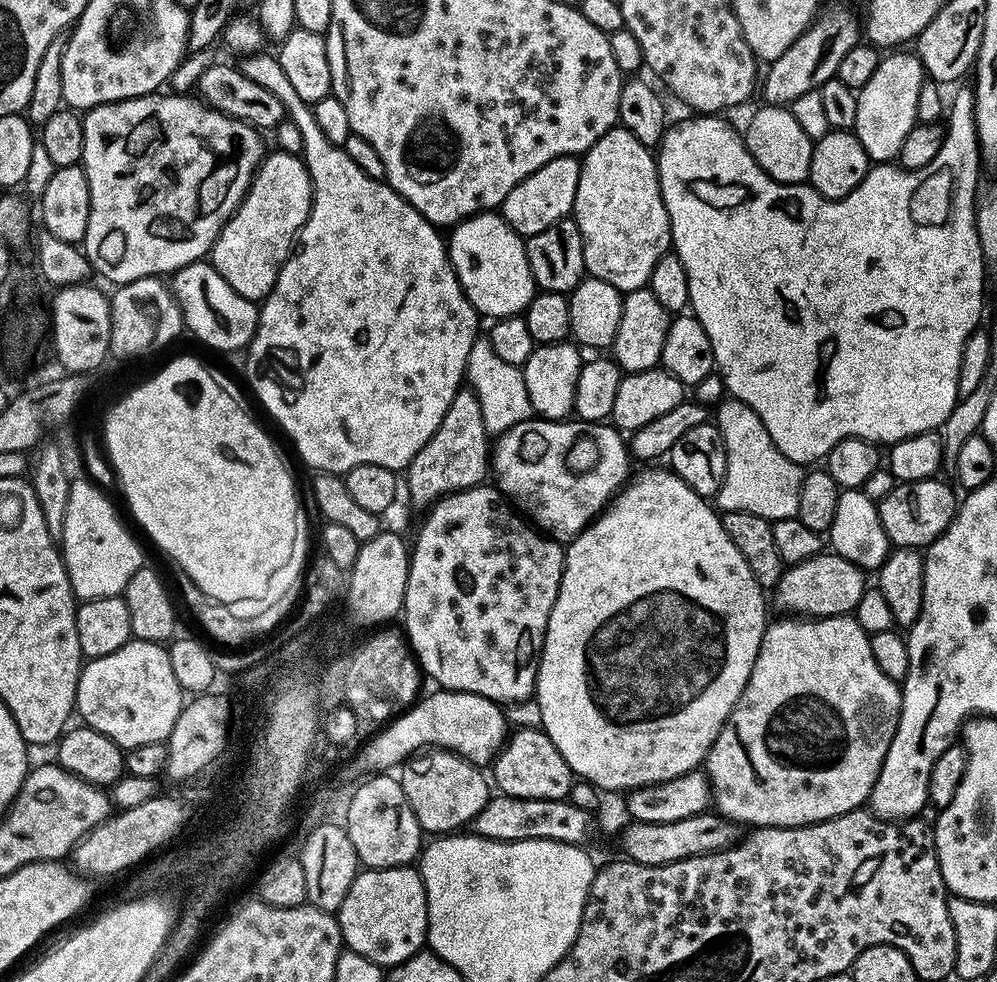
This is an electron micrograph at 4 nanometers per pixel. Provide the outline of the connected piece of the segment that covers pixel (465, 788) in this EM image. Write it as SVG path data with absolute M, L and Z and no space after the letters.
M424 750L415 756L409 756L403 764L399 765L398 779L400 781L400 785L402 786L402 790L406 794L406 802L410 802L410 810L414 810L414 818L418 818L421 829L423 829L425 833L436 832L432 834L452 834L457 830L463 829L460 828L463 826L463 824L465 827L465 825L471 822L471 820L473 820L473 818L475 818L476 815L478 815L478 813L481 812L482 809L486 806L486 802L490 798L490 791L488 792L488 784L490 788L489 777L485 775L485 773L484 777L480 772L483 771L481 771L481 769L477 767L477 765L471 764L469 760L464 760L461 756L459 756L458 754L454 754L453 752L446 752L443 750Z

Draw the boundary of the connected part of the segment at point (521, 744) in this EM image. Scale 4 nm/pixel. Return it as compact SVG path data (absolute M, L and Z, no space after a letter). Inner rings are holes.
M539 727L520 728L505 739L503 748L490 765L490 776L501 793L514 798L563 800L572 791L574 773L558 754L554 742ZM492 771L492 772L491 772ZM496 779L496 780L495 780Z

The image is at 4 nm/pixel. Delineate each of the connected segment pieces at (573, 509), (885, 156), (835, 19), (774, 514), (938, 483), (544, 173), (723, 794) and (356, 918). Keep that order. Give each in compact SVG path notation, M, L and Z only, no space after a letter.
M575 418L526 419L497 435L490 448L490 472L494 477L495 487L499 488L537 529L561 542L571 542L612 503L616 493L629 479L628 462L630 463L629 445L611 423L587 424L586 421Z
M900 50L889 51L892 53L889 56L887 53L881 59L870 82L866 82L866 86L856 92L858 118L854 131L872 162L895 161L899 157L901 146L918 123L918 94L926 82L926 73L915 51L896 51Z
M828 12L812 21L808 31L803 32L797 40L792 43L786 54L779 56L777 60L771 61L768 77L763 77L762 92L769 105L788 106L802 94L819 89L821 84L833 79L846 54L856 44L861 43L862 36L856 29L856 20L848 12Z
M728 398L715 409L714 423L722 434L728 455L726 478L718 497L719 507L725 512L748 511L768 521L795 516L805 473L801 465L786 458L786 454L774 446L766 426L762 426L762 418L740 400Z
M940 479L897 483L895 488L878 502L889 545L924 550L952 525L952 520L956 517L958 496L956 500L951 486Z
M574 156L554 158L543 164L534 174L530 174L510 194L506 194L502 205L502 215L517 234L522 237L533 236L560 220L569 219L573 215L572 207L578 194L578 178L581 161Z
M845 614L842 616L822 616L819 618L784 618L788 620L776 620L767 625L764 630L764 637L760 643L758 650L758 658L754 670L750 674L750 678L746 682L746 686L742 690L742 694L738 698L738 702L734 706L734 710L729 714L727 722L722 726L722 730L718 734L718 738L710 746L708 755L704 758L702 765L703 771L707 773L708 784L711 788L711 803L714 805L715 811L719 815L726 817L727 820L735 822L737 825L755 826L757 828L801 828L807 824L820 826L823 820L832 820L835 816L844 816L847 812L852 812L860 803L867 801L872 794L872 787L878 778L878 770L882 770L882 762L886 758L886 750L890 750L890 742L896 733L896 727L900 721L900 697L902 688L899 683L890 678L886 678L886 674L882 674L882 670L878 670L878 662L874 662L874 654L870 654L870 636L864 632L862 626L856 620L855 615Z
M415 867L364 868L357 871L338 913L341 941L351 951L381 966L409 960L425 947L428 938L426 890Z

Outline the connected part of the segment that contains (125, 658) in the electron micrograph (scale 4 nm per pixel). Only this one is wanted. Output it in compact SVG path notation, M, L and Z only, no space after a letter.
M133 638L126 646L114 650L114 654L106 654L97 660L88 660L81 667L80 681L76 683L75 711L78 716L80 712L81 718L84 719L81 721L125 750L167 741L185 703L185 693L178 678L174 678L174 666L170 666L168 648L164 644L155 644L149 640Z

